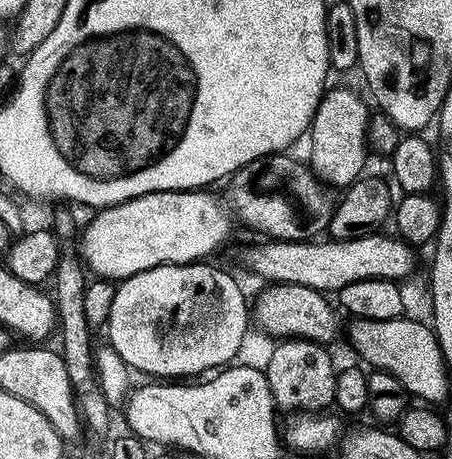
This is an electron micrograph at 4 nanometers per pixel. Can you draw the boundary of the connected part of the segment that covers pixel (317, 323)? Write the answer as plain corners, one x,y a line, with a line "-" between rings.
275,283
257,295
253,315
254,318
255,315
257,317
256,324
273,337
279,339
303,337
308,341
331,345
338,333
340,335
341,325
339,329
339,319
326,299
328,298
315,288
301,284

